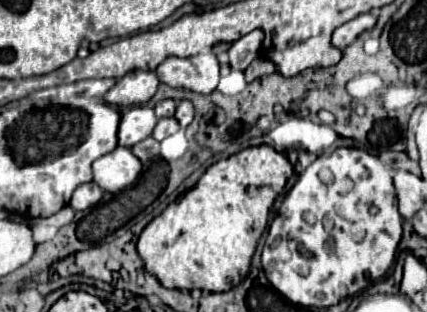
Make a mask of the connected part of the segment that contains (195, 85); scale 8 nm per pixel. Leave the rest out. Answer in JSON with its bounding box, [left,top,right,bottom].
[156,54,220,94]

